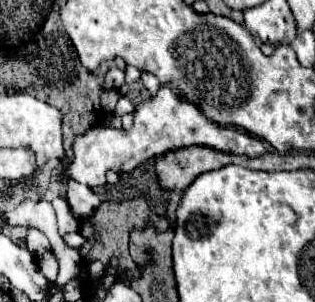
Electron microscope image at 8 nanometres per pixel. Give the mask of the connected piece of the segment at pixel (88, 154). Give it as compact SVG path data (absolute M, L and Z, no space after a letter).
M160 88L158 94L134 110L134 126L132 130L116 130L116 128L90 128L86 134L80 134L74 140L74 160L68 166L68 178L78 180L90 188L106 184L106 172L130 172L138 164L162 156L170 150L186 148L186 146L208 146L220 152L258 158L266 154L266 148L260 138L250 134L242 134L234 128L222 128L210 122L196 106L188 100L178 98L168 88Z

